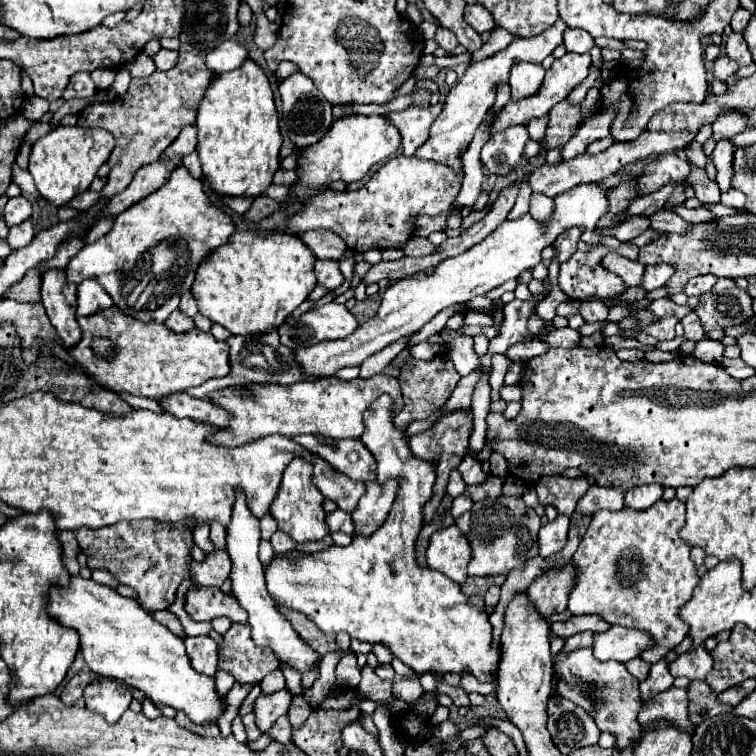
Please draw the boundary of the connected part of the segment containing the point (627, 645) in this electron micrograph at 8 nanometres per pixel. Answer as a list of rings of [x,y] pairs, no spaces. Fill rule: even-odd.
[[[611,626],[603,634],[593,634],[593,656],[597,660],[615,660],[629,662],[637,658],[643,648],[651,646],[651,636],[635,628]]]

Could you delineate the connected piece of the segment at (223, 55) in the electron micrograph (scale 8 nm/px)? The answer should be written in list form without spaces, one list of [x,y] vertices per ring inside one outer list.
[[[229,40],[229,42],[223,42],[217,50],[213,50],[207,56],[207,66],[211,66],[211,70],[221,74],[221,72],[239,68],[247,58],[249,58],[247,48],[243,44],[239,44],[239,42]]]

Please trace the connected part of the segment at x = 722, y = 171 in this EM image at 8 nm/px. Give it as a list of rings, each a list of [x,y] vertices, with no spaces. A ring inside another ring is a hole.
[[[721,140],[713,150],[713,164],[717,168],[717,184],[721,192],[727,192],[731,188],[733,178],[733,146],[729,140]]]

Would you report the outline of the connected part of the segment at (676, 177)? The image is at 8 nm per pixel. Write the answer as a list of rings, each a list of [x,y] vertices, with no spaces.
[[[665,154],[655,160],[651,160],[643,174],[639,176],[639,196],[647,196],[651,192],[657,192],[665,184],[683,182],[691,172],[691,166],[687,160],[677,158],[675,154]]]

